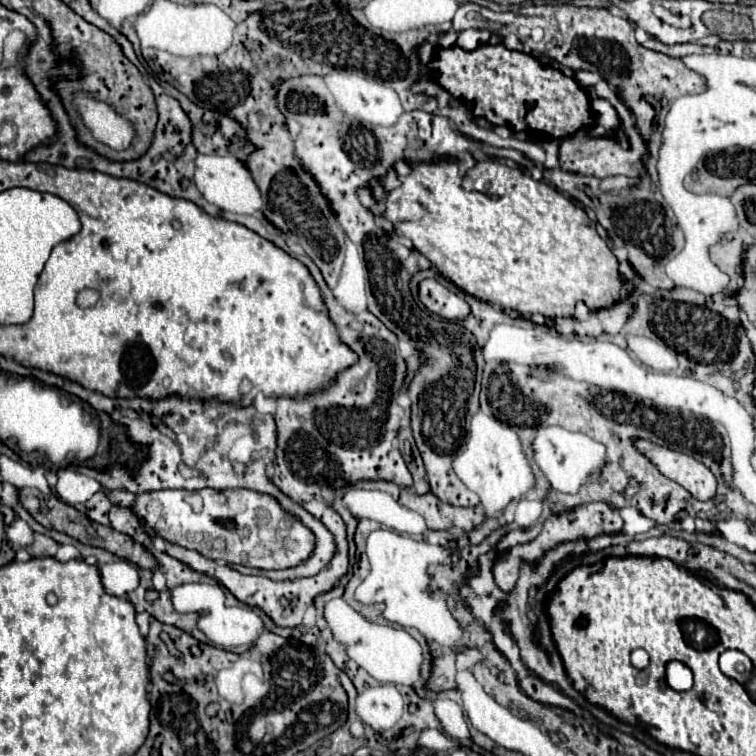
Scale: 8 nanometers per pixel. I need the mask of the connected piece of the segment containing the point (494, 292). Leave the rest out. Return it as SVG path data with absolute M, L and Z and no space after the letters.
M437 161L437 163L419 163L407 177L399 177L401 179L401 187L393 189L391 193L387 193L387 203L385 203L385 217L395 225L395 233L409 237L413 247L419 249L435 267L437 271L447 277L449 281L453 281L459 289L463 289L465 293L477 297L479 301L491 303L491 305L499 305L505 311L517 311L521 315L533 315L533 313L541 313L543 317L571 317L575 311L575 303L583 301L591 311L601 311L601 309L609 309L615 303L623 301L621 299L621 287L623 287L623 279L619 273L619 261L617 257L611 253L609 245L599 237L597 229L595 229L595 221L587 217L583 207L577 207L569 197L565 197L563 193L559 193L555 187L547 185L545 181L535 181L533 177L521 173L521 169L509 167L505 161L479 161L473 169L469 169L467 177L461 177L457 173L457 161Z

